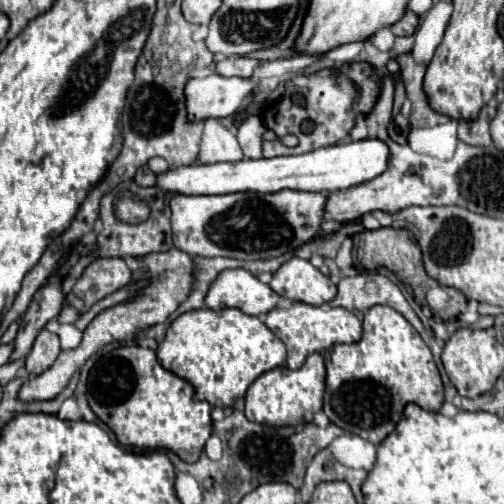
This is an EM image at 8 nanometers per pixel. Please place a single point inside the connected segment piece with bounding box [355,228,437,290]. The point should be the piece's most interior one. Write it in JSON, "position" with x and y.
{"position":[390,248]}

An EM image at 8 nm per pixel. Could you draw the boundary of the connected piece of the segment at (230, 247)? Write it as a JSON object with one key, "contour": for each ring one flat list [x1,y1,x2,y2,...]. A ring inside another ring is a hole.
{"contour":[[281,190,273,194,237,192,223,196,175,194,169,208,175,248,191,256,265,260,293,252,317,236,323,224,325,194,297,190]]}

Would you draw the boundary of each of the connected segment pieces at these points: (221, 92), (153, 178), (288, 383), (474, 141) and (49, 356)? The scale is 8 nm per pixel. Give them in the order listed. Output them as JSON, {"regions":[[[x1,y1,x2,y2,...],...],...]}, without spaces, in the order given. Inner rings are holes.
{"regions":[[[219,74,191,78,185,84,187,116,189,120,231,116,251,90,253,82,243,78,225,78]],[[141,166,137,172,135,172,135,178,133,178,139,186,153,186,157,182,157,174,151,172,147,166]],[[311,354,299,370,279,366,261,374,245,394,245,416,251,422,269,426,287,426,287,424,297,426,301,422,307,424,321,410,323,392,325,392,325,364,321,354]],[[483,106,479,112,479,118,473,122,459,122,459,140,471,146,491,146,491,136,489,136,489,122,495,116,495,108]],[[43,328,39,332,39,336,35,338,35,344,33,344,33,348,25,360,25,370,31,376,39,376,41,372,45,372,55,362,59,352,61,352,59,336]]]}

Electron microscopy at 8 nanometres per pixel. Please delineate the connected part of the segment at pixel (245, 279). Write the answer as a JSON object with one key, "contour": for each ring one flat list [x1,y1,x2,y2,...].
{"contour":[[225,270,211,284,205,306,211,310,239,308,251,316,265,316,279,300,281,296,277,292,259,282,247,270]]}

